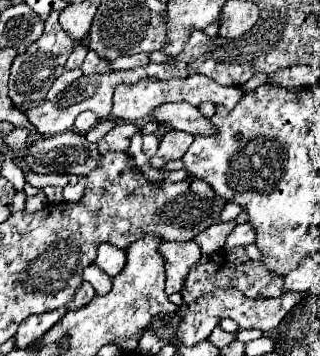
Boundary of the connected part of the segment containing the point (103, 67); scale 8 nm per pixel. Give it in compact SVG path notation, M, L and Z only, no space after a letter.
M87 51L87 57L85 57L81 69L83 69L83 73L107 73L107 71L111 71L107 67L107 61L99 59L99 55L95 55L93 51Z

